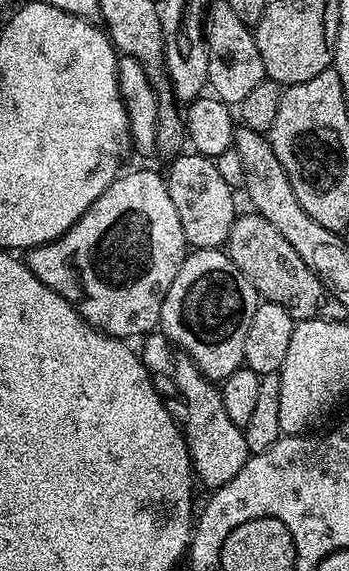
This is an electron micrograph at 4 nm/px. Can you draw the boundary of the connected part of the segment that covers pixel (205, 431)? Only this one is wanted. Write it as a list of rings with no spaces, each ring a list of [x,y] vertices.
[[[155,331],[141,338],[140,356],[144,367],[150,370],[151,377],[159,386],[171,389],[182,404],[180,428],[186,436],[186,446],[190,452],[190,462],[194,464],[194,476],[199,482],[210,485],[211,490],[220,488],[224,483],[240,475],[240,467],[252,456],[243,426],[232,423],[228,410],[224,407],[222,390],[210,381],[196,367],[194,360],[184,350],[173,345],[169,339]]]

